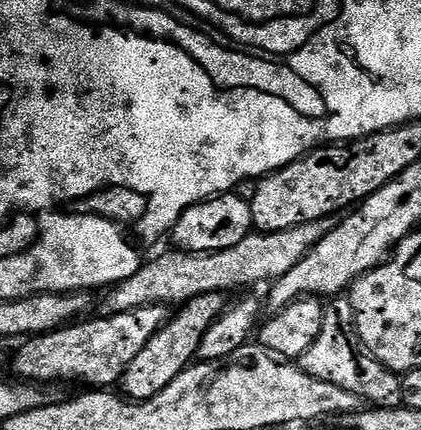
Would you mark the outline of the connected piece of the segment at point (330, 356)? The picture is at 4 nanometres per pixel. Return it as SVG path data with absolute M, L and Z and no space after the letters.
M335 296L324 305L321 336L313 340L313 348L301 359L303 370L317 380L329 380L363 399L371 406L397 408L403 405L403 380L394 370L384 370L381 363L368 354L355 327L355 313L350 297Z

